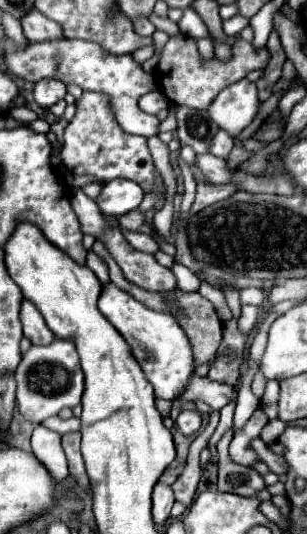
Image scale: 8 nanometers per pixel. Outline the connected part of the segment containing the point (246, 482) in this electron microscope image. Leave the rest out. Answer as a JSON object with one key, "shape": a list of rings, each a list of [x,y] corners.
{"shape":[[[227,429],[227,433],[221,437],[217,451],[219,451],[219,491],[221,493],[235,493],[241,497],[253,497],[257,491],[265,489],[263,477],[253,471],[251,467],[237,465],[229,459],[229,441],[233,437],[233,429]]]}

